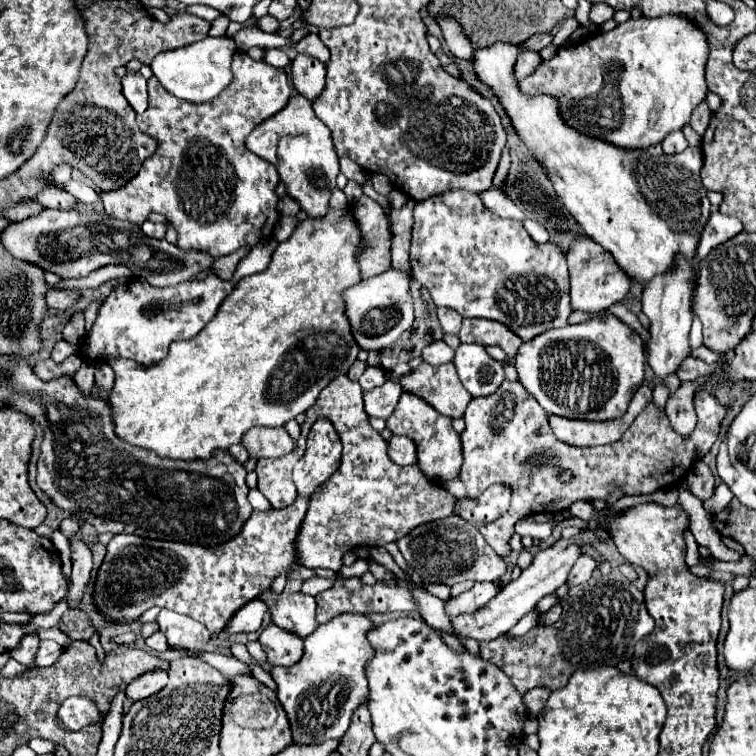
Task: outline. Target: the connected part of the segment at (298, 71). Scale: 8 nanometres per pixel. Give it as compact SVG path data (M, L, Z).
M298 54L290 66L292 66L294 88L304 98L314 100L314 96L318 96L318 92L322 92L324 78L326 78L326 64L322 64L320 60L316 60L312 56Z

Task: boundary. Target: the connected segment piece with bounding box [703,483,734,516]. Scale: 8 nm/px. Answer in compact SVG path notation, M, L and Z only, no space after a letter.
M721 483L714 491L714 495L711 497L711 504L709 499L703 501L703 506L710 515L716 515L723 511L733 498L732 492L726 484Z

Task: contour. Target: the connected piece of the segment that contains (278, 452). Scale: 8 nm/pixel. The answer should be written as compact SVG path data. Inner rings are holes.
M254 426L240 442L250 458L278 458L288 454L294 448L290 434L284 428L268 428L268 426Z

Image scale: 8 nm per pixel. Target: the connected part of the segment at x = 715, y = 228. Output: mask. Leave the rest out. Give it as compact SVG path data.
M714 212L710 214L702 234L700 234L700 242L698 242L698 254L704 258L708 254L708 250L712 250L714 246L730 240L732 236L736 236L738 232L742 232L742 222L734 216L726 216L722 212Z

